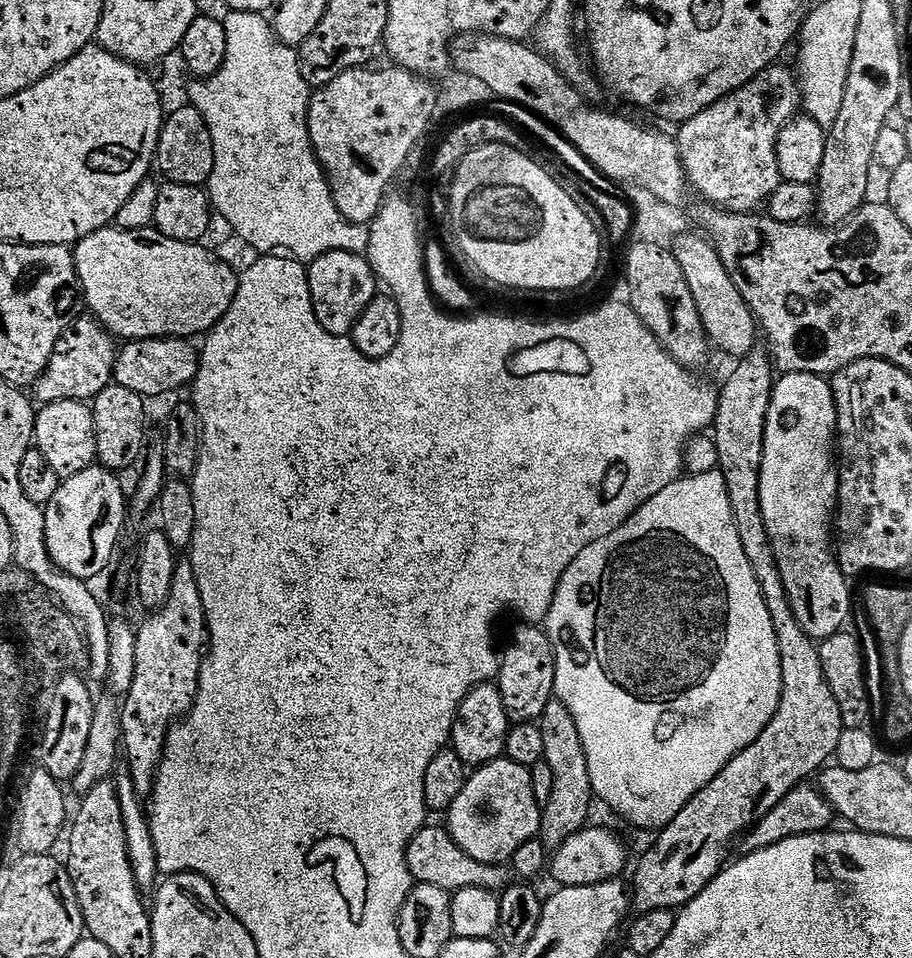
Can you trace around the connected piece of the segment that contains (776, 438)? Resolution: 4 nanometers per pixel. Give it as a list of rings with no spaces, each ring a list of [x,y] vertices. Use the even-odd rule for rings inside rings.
[[[785,372],[775,381],[770,398],[769,413],[766,414],[764,457],[762,458],[760,472],[760,498],[762,518],[766,522],[766,530],[770,534],[772,549],[778,562],[778,570],[782,574],[784,589],[788,595],[790,606],[794,610],[794,618],[798,618],[798,626],[806,630],[806,634],[814,641],[830,638],[835,632],[841,631],[852,612],[852,592],[848,589],[849,577],[844,575],[840,564],[836,561],[834,551],[834,513],[838,508],[838,493],[840,491],[840,474],[838,471],[838,452],[834,445],[837,443],[836,431],[836,399],[832,393],[832,385],[823,376],[815,376],[812,372]]]

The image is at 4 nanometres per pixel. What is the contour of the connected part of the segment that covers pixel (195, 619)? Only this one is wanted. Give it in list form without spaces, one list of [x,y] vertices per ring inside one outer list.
[[[186,568],[183,574],[175,573],[167,603],[155,614],[149,615],[152,617],[143,622],[134,636],[136,673],[133,676],[131,673],[132,689],[128,692],[128,701],[122,705],[122,748],[125,753],[128,751],[128,760],[132,763],[130,775],[140,786],[147,782],[148,771],[152,767],[153,771],[163,761],[170,729],[192,712],[200,691],[200,673],[206,652],[206,610],[195,582],[198,583],[191,569]]]

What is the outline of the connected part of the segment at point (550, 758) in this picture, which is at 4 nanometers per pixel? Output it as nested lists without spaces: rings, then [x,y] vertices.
[[[552,699],[538,721],[544,742],[543,763],[550,766],[554,774],[554,790],[542,808],[542,836],[549,849],[555,850],[574,834],[578,834],[589,823],[588,811],[594,805],[590,786],[590,766],[586,766],[586,750],[578,734],[578,726],[570,710],[561,700]]]

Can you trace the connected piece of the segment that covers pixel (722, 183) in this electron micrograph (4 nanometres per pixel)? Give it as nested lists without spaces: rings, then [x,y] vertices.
[[[768,66],[752,79],[749,84],[743,84],[736,92],[729,92],[714,106],[702,110],[694,118],[683,121],[679,125],[678,143],[684,175],[687,183],[696,187],[696,192],[704,200],[709,200],[709,205],[723,208],[729,212],[755,213],[756,208],[772,199],[782,183],[779,172],[778,158],[776,157],[776,143],[779,132],[792,117],[801,111],[801,91],[797,73],[790,67]]]

